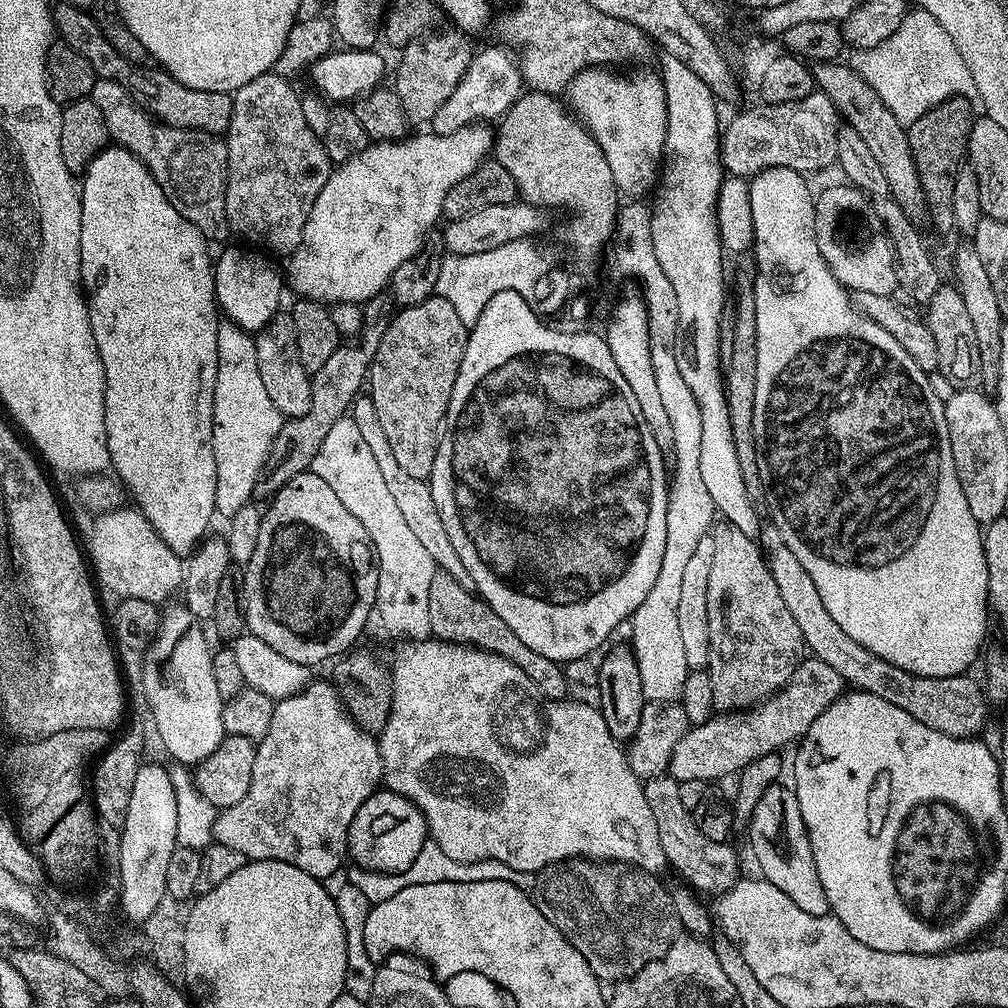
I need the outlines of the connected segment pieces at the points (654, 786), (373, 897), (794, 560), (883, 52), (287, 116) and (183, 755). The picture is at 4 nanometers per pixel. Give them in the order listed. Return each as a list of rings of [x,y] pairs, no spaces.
[[[667,774],[655,776],[653,780],[643,781],[644,797],[646,802],[650,802],[650,810],[654,813],[654,822],[658,822],[658,842],[662,842],[664,856],[668,859],[671,869],[675,869],[686,883],[693,884],[697,888],[697,890],[695,889],[697,893],[712,892],[711,894],[719,894],[730,890],[737,880],[741,879],[740,860],[736,857],[735,850],[731,848],[731,843],[710,842],[710,838],[706,838],[706,834],[702,834],[702,830],[698,830],[691,811],[682,806],[678,795],[679,784],[680,781]]]
[[[428,839],[422,846],[422,850],[418,850],[418,858],[414,858],[414,862],[404,872],[368,872],[359,866],[348,868],[348,882],[358,886],[359,890],[366,894],[371,905],[382,902],[393,894],[398,894],[398,890],[406,886],[414,886],[422,882],[486,882],[487,880],[510,882],[522,889],[527,889],[530,884],[529,873],[514,870],[497,860],[479,860],[469,864],[458,862],[446,855],[432,839]]]
[[[765,523],[761,527],[758,540],[774,583],[778,585],[778,594],[782,594],[786,610],[790,610],[794,622],[798,622],[798,630],[802,630],[805,649],[815,659],[838,670],[845,685],[855,686],[861,692],[873,692],[878,694],[878,698],[886,698],[886,702],[914,714],[914,718],[918,718],[922,726],[930,726],[930,730],[938,730],[954,738],[976,738],[981,735],[990,704],[977,677],[975,680],[972,674],[950,678],[919,676],[878,658],[878,654],[870,654],[866,646],[854,642],[854,638],[850,638],[850,634],[846,634],[846,630],[842,630],[842,626],[838,626],[838,622],[830,618],[830,610],[822,606],[822,597],[814,587],[810,574],[806,574],[802,562],[798,562],[798,557],[782,539],[782,530],[778,530],[774,523]]]
[[[913,7],[904,13],[902,26],[873,48],[865,48],[855,53],[854,67],[861,78],[869,84],[882,98],[882,102],[905,126],[912,124],[926,110],[946,102],[955,96],[966,98],[970,102],[973,114],[984,112],[982,94],[978,94],[978,86],[974,86],[974,77],[966,62],[962,62],[962,54],[958,54],[958,46],[954,46],[954,38],[942,30],[938,18],[926,10]]]
[[[275,71],[246,82],[232,96],[232,117],[226,133],[228,145],[228,185],[226,186],[226,218],[229,229],[237,232],[252,246],[272,252],[291,254],[304,241],[304,227],[312,213],[322,186],[334,167],[329,160],[324,141],[306,126],[306,114],[302,114],[301,93],[292,89],[291,79],[277,75]]]
[[[186,607],[165,611],[156,635],[146,648],[152,665],[140,676],[156,732],[165,750],[180,766],[195,766],[210,758],[226,735],[222,726],[225,701],[214,683],[213,649],[208,648],[208,640],[200,628],[203,628],[201,621]]]

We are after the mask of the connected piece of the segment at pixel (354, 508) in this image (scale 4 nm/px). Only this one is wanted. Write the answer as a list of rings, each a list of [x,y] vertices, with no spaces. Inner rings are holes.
[[[345,416],[334,422],[334,427],[326,434],[325,441],[318,448],[318,454],[312,459],[312,472],[326,482],[326,486],[337,495],[342,506],[349,510],[350,514],[362,523],[366,534],[372,539],[372,550],[376,553],[378,565],[378,590],[376,591],[375,615],[380,615],[380,620],[396,636],[404,636],[408,640],[423,640],[430,633],[430,582],[436,577],[437,567],[430,558],[430,553],[418,543],[418,538],[410,531],[410,525],[403,520],[403,515],[390,494],[386,482],[379,472],[378,462],[370,451],[370,446],[363,441],[358,426],[350,416]]]

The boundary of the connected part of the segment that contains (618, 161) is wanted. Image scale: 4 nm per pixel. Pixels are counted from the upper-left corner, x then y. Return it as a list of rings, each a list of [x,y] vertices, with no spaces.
[[[602,67],[578,73],[567,86],[566,104],[598,142],[606,162],[610,162],[617,189],[623,195],[640,196],[653,191],[662,168],[668,125],[664,84],[655,71],[636,72],[632,80],[616,72]]]

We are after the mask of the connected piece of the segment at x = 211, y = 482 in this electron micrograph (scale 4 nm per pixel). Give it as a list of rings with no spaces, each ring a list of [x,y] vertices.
[[[105,146],[88,161],[82,173],[80,205],[82,206],[82,258],[80,259],[80,279],[86,293],[90,326],[98,354],[102,358],[106,390],[104,391],[104,429],[110,468],[124,485],[127,495],[132,496],[135,507],[150,522],[150,526],[162,538],[162,542],[173,546],[192,544],[196,546],[205,539],[212,515],[216,512],[216,467],[214,466],[214,446],[212,445],[212,419],[214,418],[214,382],[218,378],[218,330],[222,323],[216,302],[216,278],[214,260],[208,257],[209,241],[189,220],[182,218],[178,210],[166,198],[162,186],[150,174],[150,170],[130,150],[119,146]]]

